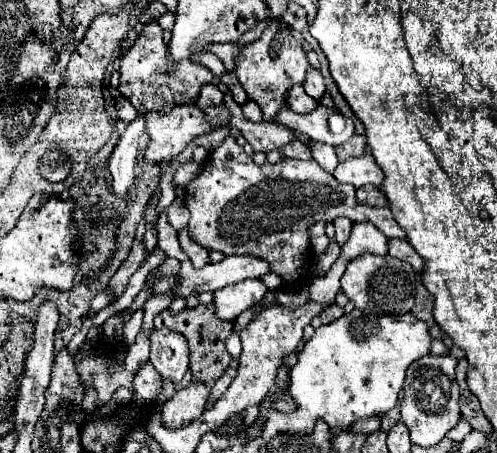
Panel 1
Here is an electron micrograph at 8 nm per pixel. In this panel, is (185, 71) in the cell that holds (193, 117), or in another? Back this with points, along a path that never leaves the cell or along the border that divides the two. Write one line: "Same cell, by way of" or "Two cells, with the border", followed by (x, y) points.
Two cells, with the border (145, 114), (147, 112), (158, 112), (164, 114), (169, 113), (175, 106), (178, 105), (185, 105), (190, 103), (195, 104)

